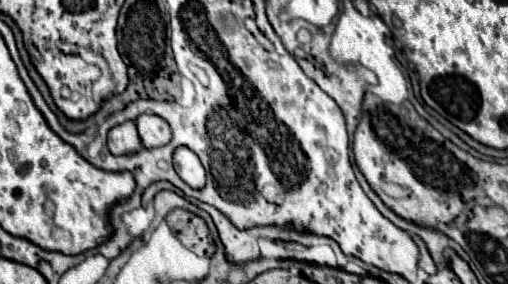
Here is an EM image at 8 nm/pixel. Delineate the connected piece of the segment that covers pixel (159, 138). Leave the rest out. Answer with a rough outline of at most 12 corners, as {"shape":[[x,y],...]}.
{"shape":[[139,115],[135,125],[145,149],[171,141],[157,115]]}

